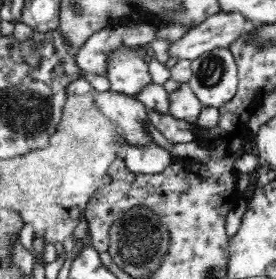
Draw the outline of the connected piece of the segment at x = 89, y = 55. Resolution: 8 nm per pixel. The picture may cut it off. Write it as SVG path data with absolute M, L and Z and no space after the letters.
M143 19L135 25L100 29L74 52L76 64L82 71L106 76L106 61L113 48L151 43L157 37L158 28L156 22Z

